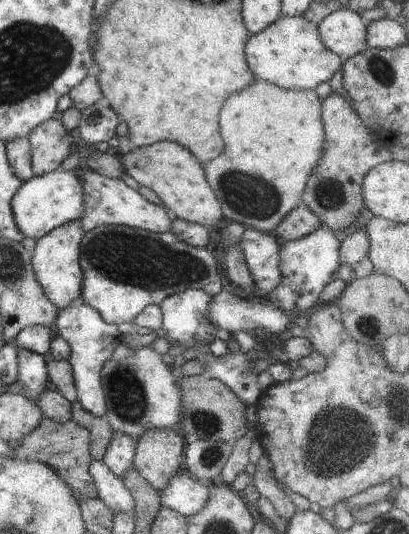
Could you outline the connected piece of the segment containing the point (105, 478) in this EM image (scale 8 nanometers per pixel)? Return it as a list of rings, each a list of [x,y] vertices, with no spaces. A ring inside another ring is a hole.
[[[99,460],[91,462],[90,472],[96,483],[98,497],[112,512],[115,514],[119,512],[133,513],[135,500],[131,492],[125,487],[122,478],[117,477],[105,465],[105,462]]]

